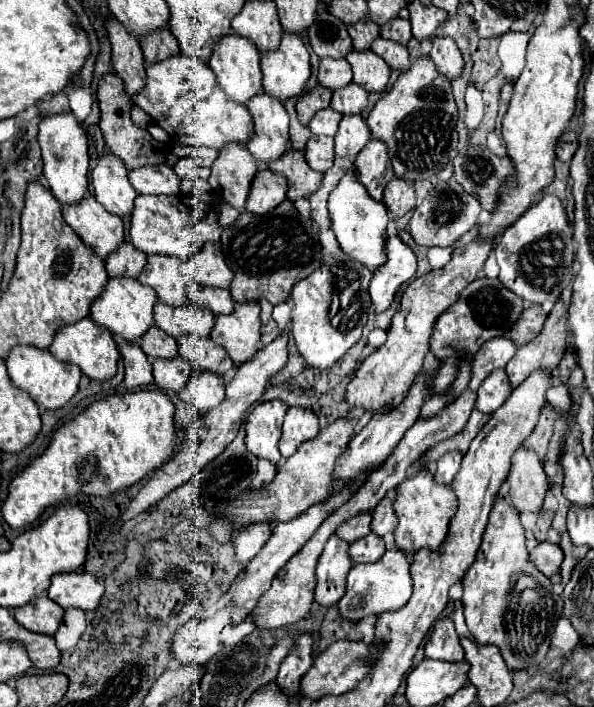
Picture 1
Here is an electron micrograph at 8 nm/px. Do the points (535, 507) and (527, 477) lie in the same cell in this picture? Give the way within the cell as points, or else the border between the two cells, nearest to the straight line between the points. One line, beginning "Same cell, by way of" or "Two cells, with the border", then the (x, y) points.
Same cell, by way of (531, 492)

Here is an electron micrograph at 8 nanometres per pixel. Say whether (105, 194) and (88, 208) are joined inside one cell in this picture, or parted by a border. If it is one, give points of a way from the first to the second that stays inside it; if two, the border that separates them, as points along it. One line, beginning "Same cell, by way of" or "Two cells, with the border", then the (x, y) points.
Two cells, with the border (92, 194), (109, 213), (123, 220)

